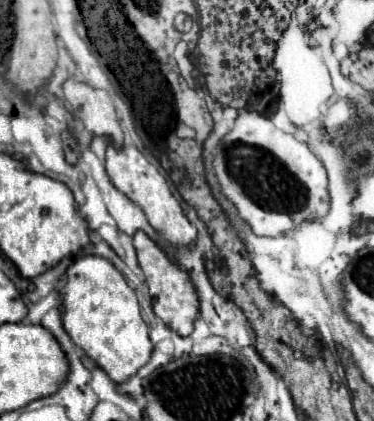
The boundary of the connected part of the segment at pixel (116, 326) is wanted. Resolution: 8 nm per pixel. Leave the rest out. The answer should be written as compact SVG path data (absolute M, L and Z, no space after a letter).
M97 255L75 259L65 271L65 283L59 287L59 297L65 331L113 381L127 381L149 361L153 345L147 325L141 319L135 291L107 259Z

